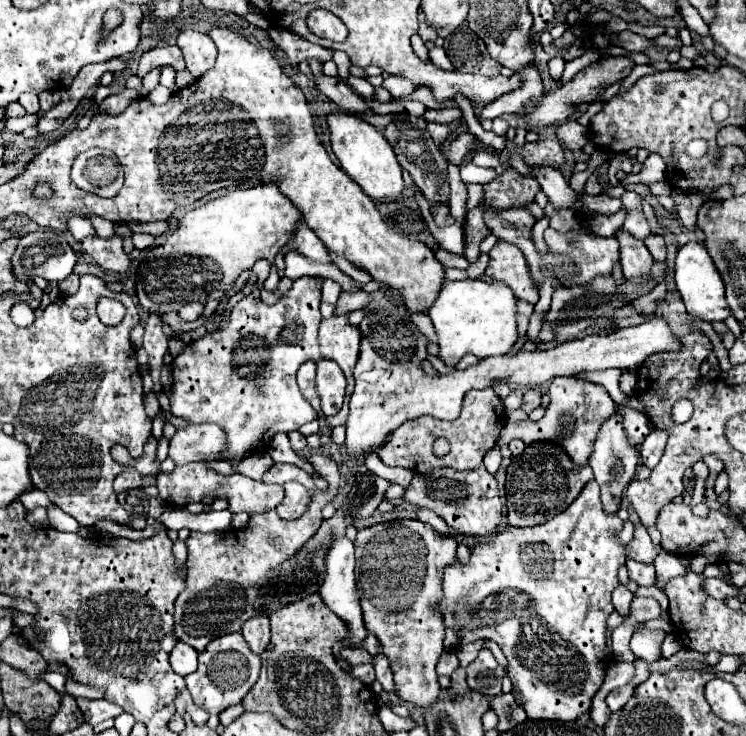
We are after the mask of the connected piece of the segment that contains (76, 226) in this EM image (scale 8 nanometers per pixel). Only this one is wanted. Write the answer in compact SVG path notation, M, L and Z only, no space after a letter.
M66 216L66 222L68 222L68 230L74 234L76 240L82 240L86 234L92 234L94 228L92 224L84 218L84 216Z

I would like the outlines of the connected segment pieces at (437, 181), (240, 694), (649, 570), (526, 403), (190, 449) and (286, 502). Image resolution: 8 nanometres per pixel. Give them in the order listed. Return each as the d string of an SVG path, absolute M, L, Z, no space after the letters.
M390 114L394 120L384 128L384 138L388 140L388 144L392 146L400 166L412 176L414 184L422 190L422 194L434 202L434 204L442 204L448 200L450 196L450 190L448 190L448 160L440 154L438 146L426 136L426 118L420 116L420 118L412 118L410 114Z
M226 634L210 642L206 650L200 652L198 670L188 674L184 680L196 706L204 708L210 714L220 714L228 706L238 704L248 694L248 690L258 680L258 674L260 674L260 656L250 652L246 640L240 634Z
M626 560L626 568L630 574L630 580L638 582L638 586L654 586L654 566L642 564L636 560Z
M528 388L526 392L524 392L524 400L522 400L522 410L524 412L532 412L534 408L538 408L540 406L540 394L542 394L542 390L538 390L538 388Z
M190 424L186 428L178 428L170 438L168 456L178 466L196 460L220 460L218 454L224 444L226 436L216 424Z
M296 482L284 484L284 490L286 490L286 496L284 496L282 504L276 508L276 512L284 520L294 520L296 516L302 516L312 494L302 484L296 484Z

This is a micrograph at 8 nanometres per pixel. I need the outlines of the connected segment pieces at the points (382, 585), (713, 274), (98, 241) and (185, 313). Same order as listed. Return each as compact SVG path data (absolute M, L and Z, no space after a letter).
M390 520L376 526L360 528L354 546L356 588L364 614L364 626L378 638L382 654L390 660L398 696L412 704L434 704L440 696L440 684L434 666L444 650L444 616L442 612L438 612L438 604L442 600L442 574L446 566L456 562L456 540L450 536L442 536L432 526L422 522Z
M688 242L678 248L676 254L676 288L682 296L682 302L686 306L686 312L692 318L700 318L704 322L716 322L726 320L730 316L730 308L724 296L724 284L718 276L718 270L714 268L714 262L710 260L710 254L706 252L704 244Z
M114 234L110 238L86 236L86 240L82 240L82 248L104 270L124 274L130 266L130 256L124 252L124 236L120 234Z
M190 302L190 304L184 304L180 310L178 310L178 318L182 322L194 322L204 310L204 304L200 302Z

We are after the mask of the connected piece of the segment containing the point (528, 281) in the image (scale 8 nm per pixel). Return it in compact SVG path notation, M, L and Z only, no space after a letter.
M498 242L488 254L490 254L490 264L486 268L486 274L504 282L506 286L510 286L518 300L536 304L538 290L534 286L534 280L530 276L522 250L514 244Z

